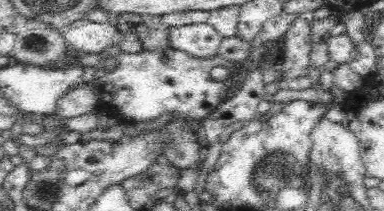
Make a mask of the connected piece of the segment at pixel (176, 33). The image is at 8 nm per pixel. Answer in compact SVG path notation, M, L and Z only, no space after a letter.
M207 22L170 29L171 47L197 59L211 59L220 55L219 49L223 39Z

